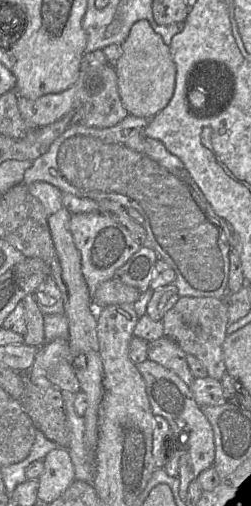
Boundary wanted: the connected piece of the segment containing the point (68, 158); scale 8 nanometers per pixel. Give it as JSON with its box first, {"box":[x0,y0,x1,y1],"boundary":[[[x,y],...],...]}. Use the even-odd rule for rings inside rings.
{"box":[22,113,233,299],"boundary":[[[128,113],[121,122],[109,128],[75,124],[56,138],[45,154],[33,161],[24,173],[22,184],[29,186],[43,181],[57,187],[62,193],[97,202],[111,200],[124,208],[134,208],[145,220],[147,244],[176,273],[174,285],[179,296],[223,299],[228,293],[233,228],[214,212],[183,162],[170,153],[161,141],[145,135],[148,123],[149,119]]]}

